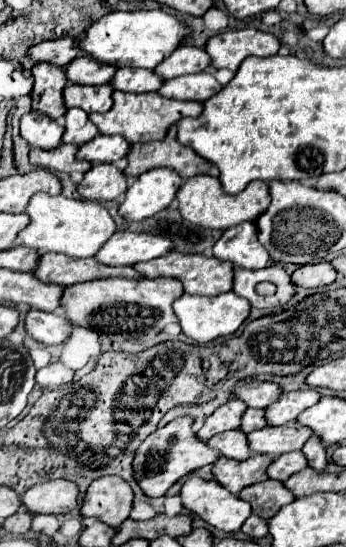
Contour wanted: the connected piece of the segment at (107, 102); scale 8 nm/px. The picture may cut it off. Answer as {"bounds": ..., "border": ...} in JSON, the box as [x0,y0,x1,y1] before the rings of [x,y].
{"bounds":[64,85,112,113],"border":[[[68,85],[64,89],[64,103],[66,107],[80,107],[86,113],[106,113],[112,107],[112,87],[110,85],[98,85],[98,87],[86,87],[86,85]]]}

